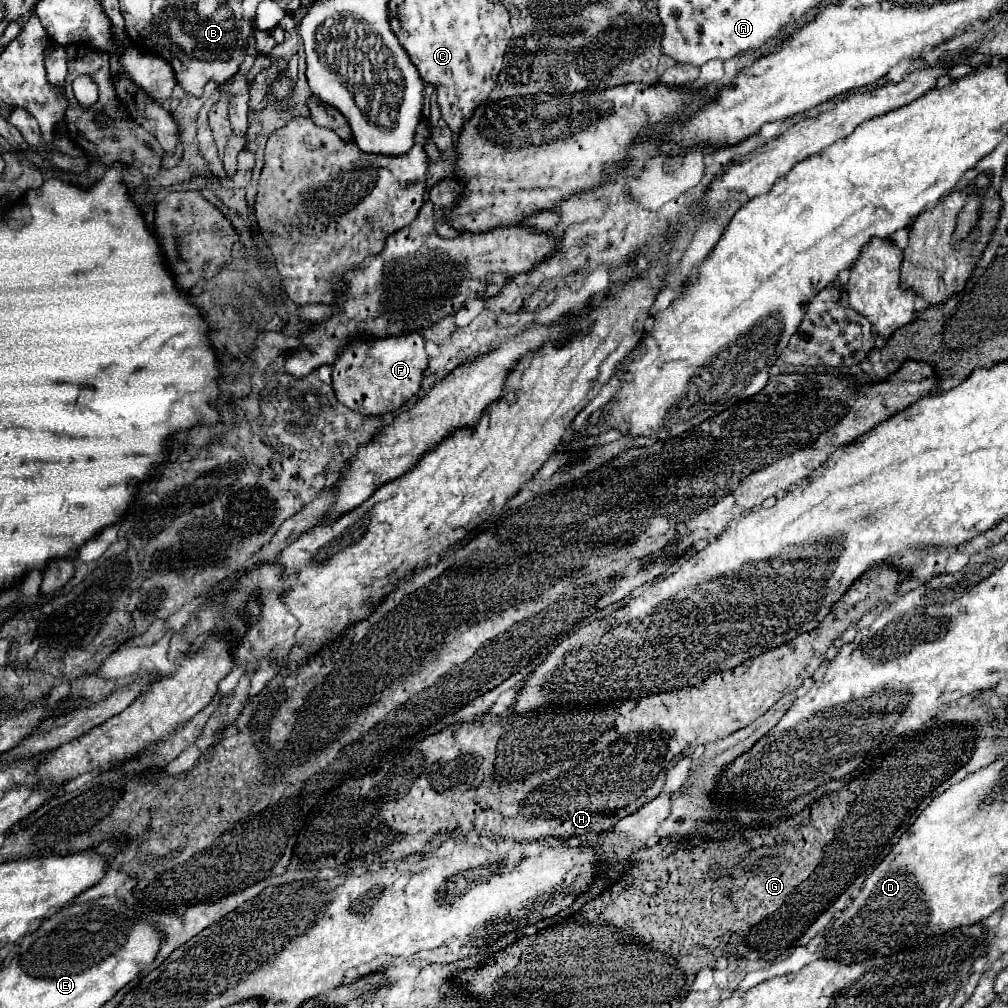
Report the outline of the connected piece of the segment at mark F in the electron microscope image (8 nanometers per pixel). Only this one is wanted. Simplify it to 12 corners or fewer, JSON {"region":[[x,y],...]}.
{"region":[[418,332],[354,340],[334,362],[338,402],[382,416],[418,394]]}

